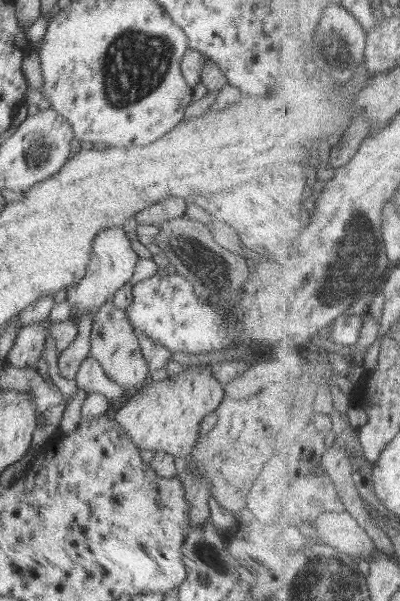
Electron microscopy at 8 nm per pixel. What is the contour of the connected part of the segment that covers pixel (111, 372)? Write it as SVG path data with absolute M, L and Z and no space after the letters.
M112 299L107 300L95 313L90 341L90 355L95 357L105 374L119 386L139 390L149 380L149 370L134 327L127 319L127 313L116 307Z

